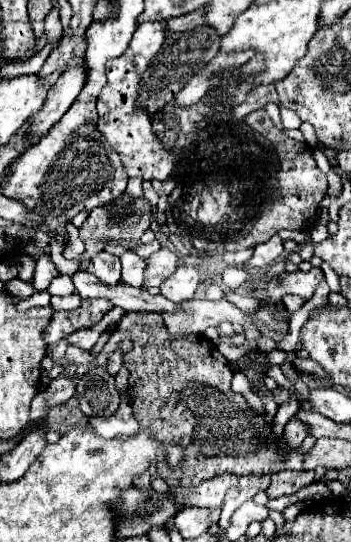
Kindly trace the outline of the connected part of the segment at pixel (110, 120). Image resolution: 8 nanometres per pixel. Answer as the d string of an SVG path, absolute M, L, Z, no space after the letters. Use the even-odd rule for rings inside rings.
M144 22L136 28L136 34L132 36L132 42L128 44L128 50L106 64L108 84L104 86L104 92L100 92L96 108L98 108L98 130L102 132L104 140L120 154L124 168L128 170L128 176L142 176L144 180L166 180L178 160L180 150L168 148L160 142L160 138L152 132L152 124L148 114L142 108L136 108L138 88L142 82L144 70L148 70L148 62L156 56L164 42L164 28L160 22Z

